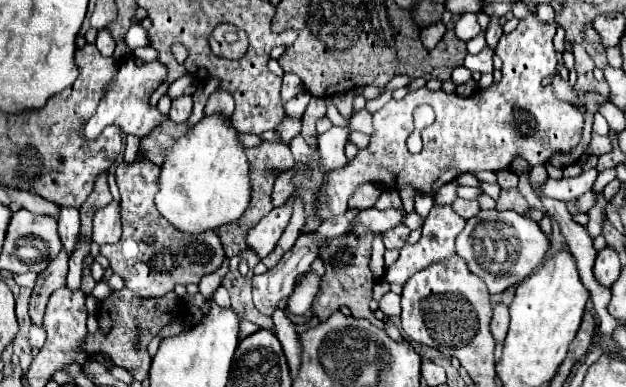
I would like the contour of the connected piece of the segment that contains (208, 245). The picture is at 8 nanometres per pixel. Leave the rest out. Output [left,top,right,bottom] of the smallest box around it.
[100,156,226,298]

